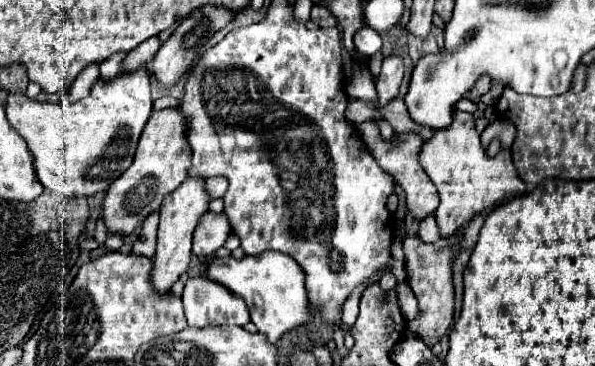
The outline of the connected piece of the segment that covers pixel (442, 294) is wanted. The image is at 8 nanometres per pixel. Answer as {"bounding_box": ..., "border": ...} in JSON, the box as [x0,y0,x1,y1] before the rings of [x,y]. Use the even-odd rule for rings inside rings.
{"bounding_box":[404,237,456,347],"border":[[[404,237],[406,255],[406,283],[418,299],[418,317],[408,321],[408,329],[418,333],[428,347],[436,345],[452,325],[454,313],[454,285],[452,285],[452,257],[456,253],[456,239],[438,239],[436,243],[424,243],[420,237]]]}

